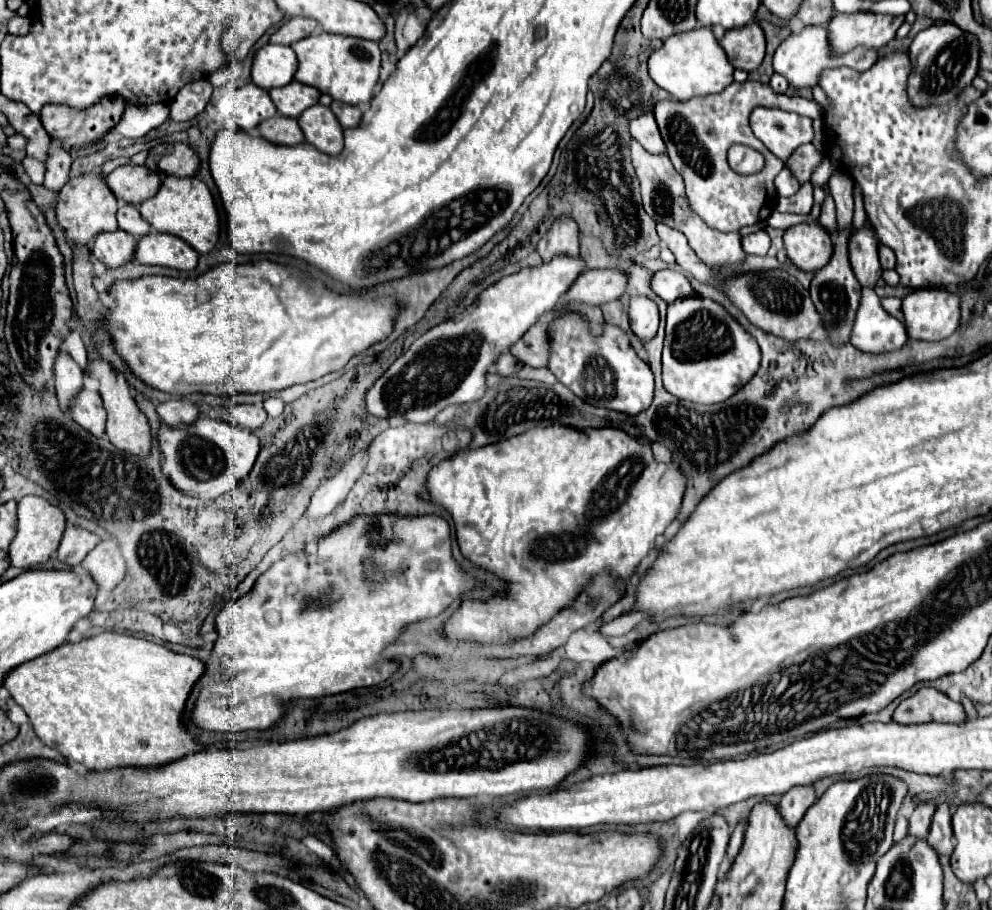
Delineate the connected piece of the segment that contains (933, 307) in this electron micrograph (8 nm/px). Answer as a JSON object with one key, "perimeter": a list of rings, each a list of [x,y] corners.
{"perimeter":[[[915,290],[903,298],[909,338],[937,342],[959,326],[959,296],[951,290]]]}

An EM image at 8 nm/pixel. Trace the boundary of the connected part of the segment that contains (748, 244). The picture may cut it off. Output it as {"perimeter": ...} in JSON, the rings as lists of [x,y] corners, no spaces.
{"perimeter":[[[759,230],[755,234],[747,234],[747,236],[741,238],[741,242],[743,242],[743,250],[747,254],[763,256],[769,250],[769,234],[765,230]]]}

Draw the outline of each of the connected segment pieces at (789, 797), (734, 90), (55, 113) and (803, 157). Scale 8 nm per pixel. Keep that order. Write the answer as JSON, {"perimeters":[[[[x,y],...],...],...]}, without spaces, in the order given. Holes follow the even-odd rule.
{"perimeters":[[[[799,786],[799,788],[791,788],[787,794],[783,794],[781,802],[779,802],[779,814],[783,818],[783,822],[789,828],[795,828],[801,818],[805,816],[805,812],[815,804],[815,794],[813,794],[813,786]]],[[[747,80],[743,84],[733,82],[723,92],[691,98],[689,102],[679,100],[661,100],[655,104],[655,120],[661,130],[661,136],[667,146],[667,154],[675,166],[675,170],[683,176],[687,186],[687,198],[695,214],[699,214],[711,228],[721,232],[739,230],[743,226],[751,226],[755,222],[767,220],[777,204],[777,194],[773,180],[783,168],[783,160],[771,154],[765,144],[761,144],[751,128],[749,128],[749,114],[755,106],[769,106],[769,108],[783,108],[793,110],[797,114],[809,116],[817,120],[823,116],[823,110],[817,102],[805,100],[801,96],[787,96],[775,94],[767,84]],[[733,144],[747,144],[765,156],[765,166],[757,174],[741,176],[737,174],[727,162],[727,150]]],[[[113,96],[113,100],[99,100],[97,104],[93,104],[93,108],[85,108],[85,112],[77,112],[75,108],[69,108],[63,104],[45,104],[39,118],[45,130],[49,132],[49,136],[63,140],[65,150],[69,150],[69,148],[81,148],[99,140],[113,124],[119,122],[123,108],[125,108],[125,100],[121,100],[121,96]]],[[[801,144],[801,148],[795,148],[793,154],[787,158],[787,164],[791,164],[791,170],[795,178],[803,184],[809,180],[815,166],[821,162],[823,154],[815,150],[813,144]]]]}

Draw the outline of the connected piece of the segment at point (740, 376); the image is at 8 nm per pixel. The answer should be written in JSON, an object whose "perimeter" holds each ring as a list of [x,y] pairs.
{"perimeter":[[[679,298],[667,308],[667,336],[663,348],[663,386],[677,398],[695,404],[719,404],[743,388],[761,366],[761,352],[757,342],[721,308],[709,298]]]}

